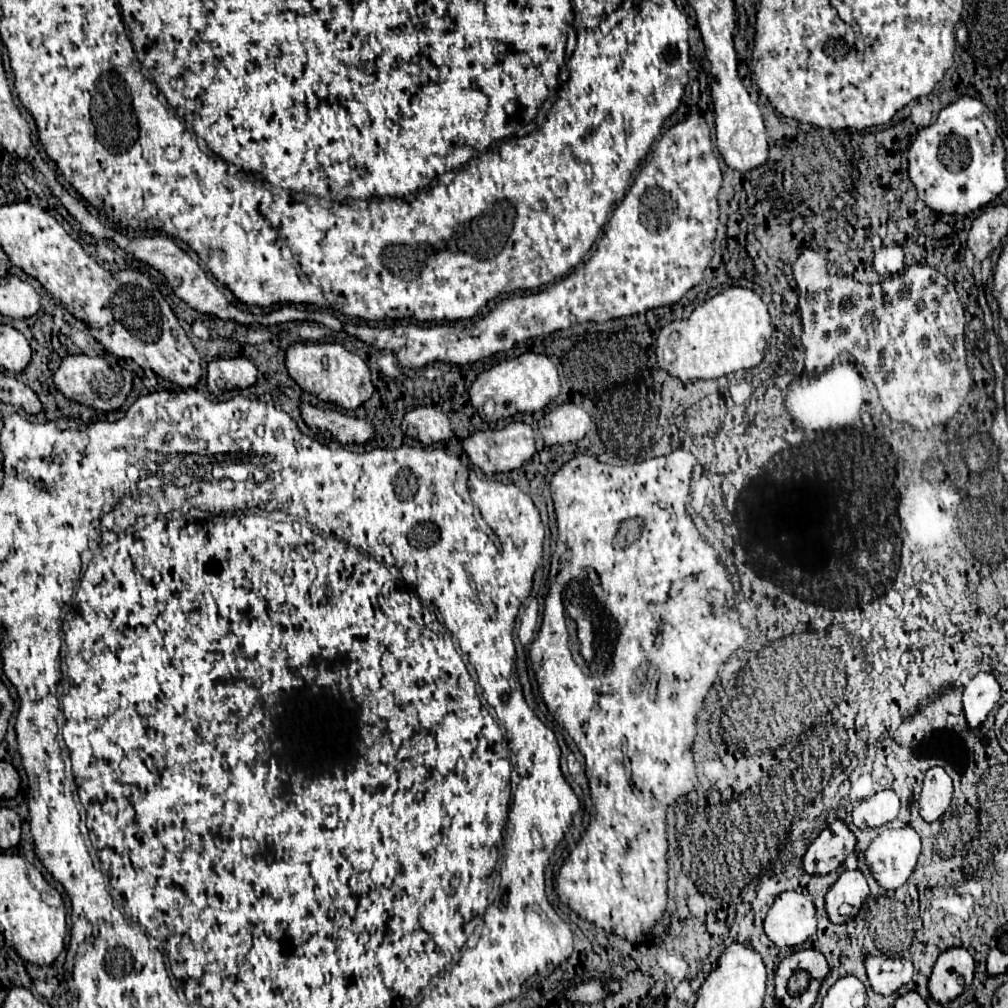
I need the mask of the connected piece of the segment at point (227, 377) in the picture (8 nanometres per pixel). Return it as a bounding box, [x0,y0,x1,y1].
[208,357,256,395]

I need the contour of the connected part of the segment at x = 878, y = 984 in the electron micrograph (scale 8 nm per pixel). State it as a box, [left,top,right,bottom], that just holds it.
[866,957,912,995]

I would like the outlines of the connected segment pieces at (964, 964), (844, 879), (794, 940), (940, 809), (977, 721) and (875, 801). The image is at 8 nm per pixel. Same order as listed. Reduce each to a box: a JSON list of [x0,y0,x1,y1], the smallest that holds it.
[[928,947,974,1005],[824,871,868,925],[764,893,816,947],[920,767,952,821],[964,673,1000,729],[854,791,900,829]]

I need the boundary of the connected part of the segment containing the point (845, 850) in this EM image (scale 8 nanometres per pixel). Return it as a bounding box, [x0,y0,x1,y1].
[802,821,856,875]

